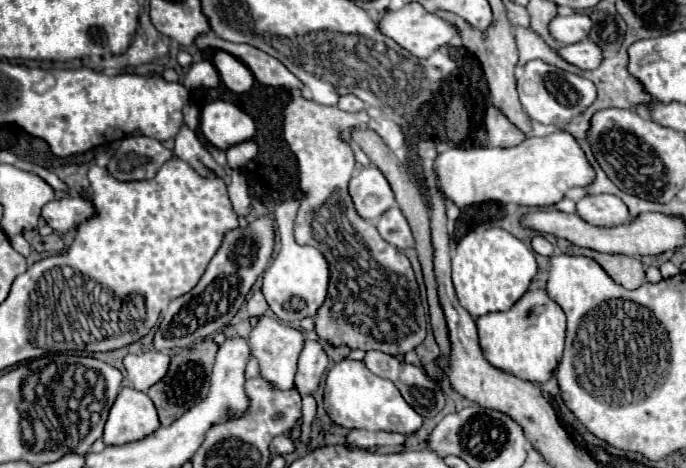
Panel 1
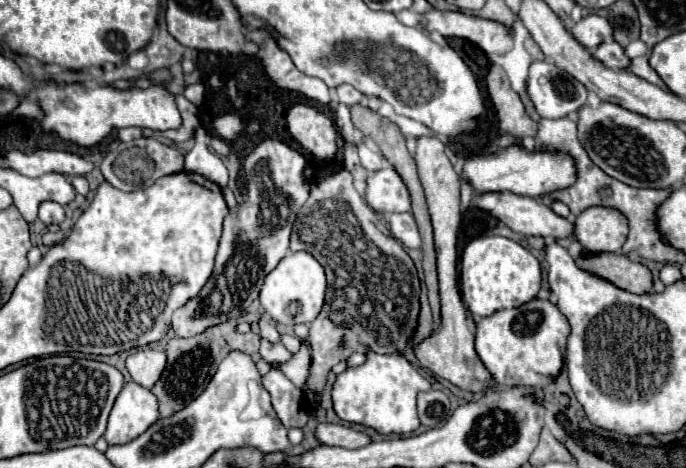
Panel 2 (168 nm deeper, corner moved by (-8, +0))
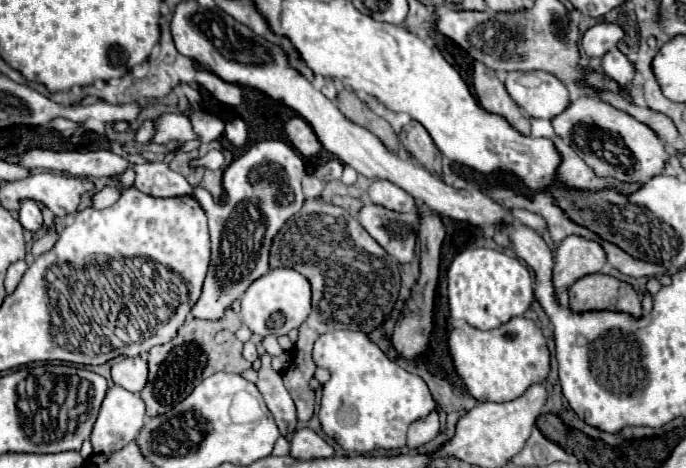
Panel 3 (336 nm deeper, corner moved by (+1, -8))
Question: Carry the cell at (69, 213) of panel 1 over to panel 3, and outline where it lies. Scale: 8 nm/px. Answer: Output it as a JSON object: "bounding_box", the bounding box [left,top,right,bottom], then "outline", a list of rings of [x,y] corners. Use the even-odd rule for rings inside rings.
{"bounding_box":[19,200,43,232],"outline":[[[23,200],[23,204],[19,206],[19,222],[25,230],[31,230],[31,232],[41,230],[43,226],[41,208],[33,200]]]}

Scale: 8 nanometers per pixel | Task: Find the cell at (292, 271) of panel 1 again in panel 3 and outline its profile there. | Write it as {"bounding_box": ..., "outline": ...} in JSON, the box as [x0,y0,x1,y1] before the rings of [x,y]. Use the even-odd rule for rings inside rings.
{"bounding_box":[241,268,311,336],"outline":[[[275,268],[257,278],[241,296],[243,324],[257,336],[281,336],[299,328],[311,312],[311,286],[305,276],[291,268]]]}

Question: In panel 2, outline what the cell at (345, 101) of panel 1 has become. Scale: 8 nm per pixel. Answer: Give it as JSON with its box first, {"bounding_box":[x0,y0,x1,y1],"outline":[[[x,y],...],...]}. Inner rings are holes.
{"bounding_box":[336,84,364,108],"outline":[[[348,84],[338,86],[338,88],[336,88],[336,94],[338,94],[338,100],[344,102],[346,106],[350,106],[350,108],[352,108],[352,104],[360,104],[360,102],[364,100],[364,94],[358,92],[356,88],[348,86]]]}

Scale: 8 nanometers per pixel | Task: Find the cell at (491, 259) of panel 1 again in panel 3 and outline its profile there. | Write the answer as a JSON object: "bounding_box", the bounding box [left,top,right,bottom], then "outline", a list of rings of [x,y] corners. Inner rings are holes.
{"bounding_box":[447,248,533,330],"outline":[[[467,248],[447,270],[447,302],[451,318],[465,320],[479,330],[493,330],[515,316],[523,316],[533,302],[533,280],[523,262],[491,248]]]}

